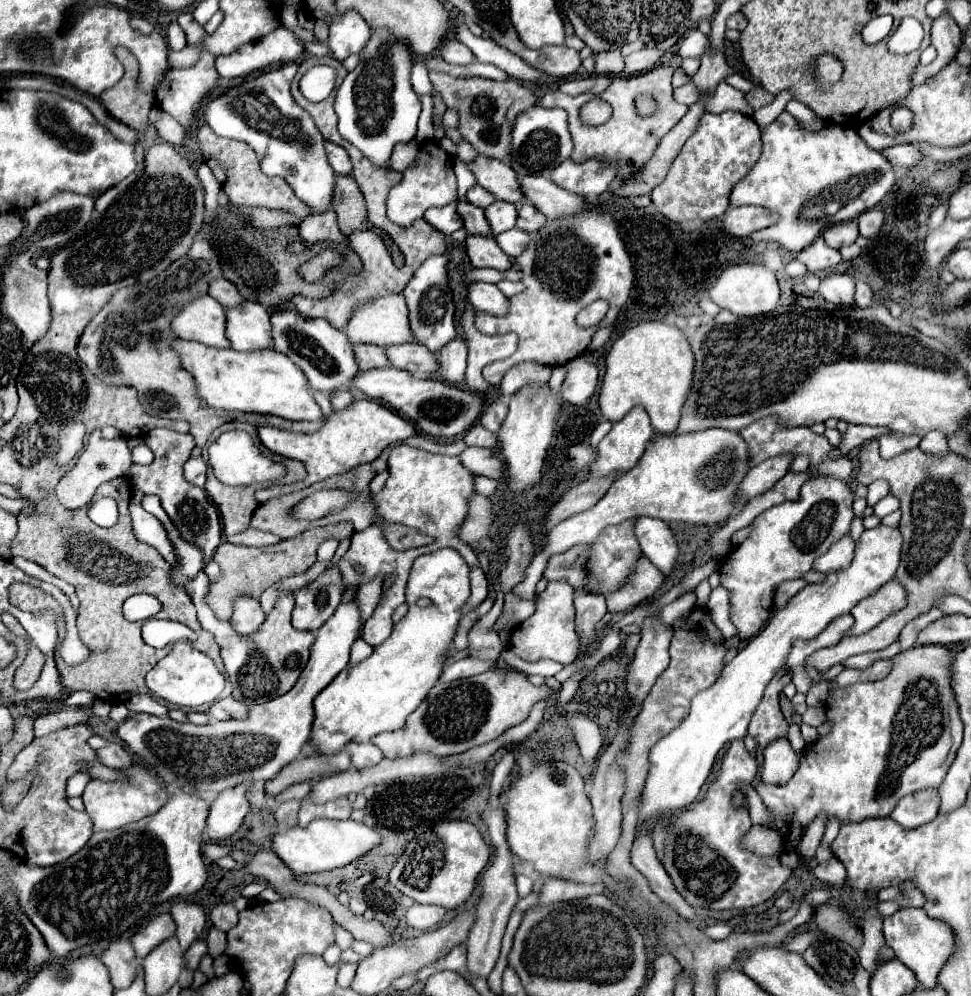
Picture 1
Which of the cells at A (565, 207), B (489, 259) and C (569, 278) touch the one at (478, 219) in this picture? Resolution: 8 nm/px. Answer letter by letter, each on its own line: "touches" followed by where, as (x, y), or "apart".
A: apart
B: touches (479, 234)
C: apart

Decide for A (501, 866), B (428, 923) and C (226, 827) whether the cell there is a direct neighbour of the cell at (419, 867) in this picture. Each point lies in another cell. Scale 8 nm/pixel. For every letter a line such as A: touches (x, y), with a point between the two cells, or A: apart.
A: touches (490, 858)
B: touches (440, 906)
C: apart

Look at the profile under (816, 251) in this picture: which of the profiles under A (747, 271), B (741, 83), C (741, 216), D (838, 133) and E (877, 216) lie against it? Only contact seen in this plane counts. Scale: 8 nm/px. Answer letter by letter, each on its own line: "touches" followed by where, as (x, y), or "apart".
A: apart
B: apart
C: apart
D: touches (807, 245)
E: apart

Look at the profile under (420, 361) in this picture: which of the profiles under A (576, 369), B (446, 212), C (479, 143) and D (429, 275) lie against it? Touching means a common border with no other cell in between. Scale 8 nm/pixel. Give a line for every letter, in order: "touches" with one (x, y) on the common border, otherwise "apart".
A: apart
B: apart
C: apart
D: touches (426, 347)

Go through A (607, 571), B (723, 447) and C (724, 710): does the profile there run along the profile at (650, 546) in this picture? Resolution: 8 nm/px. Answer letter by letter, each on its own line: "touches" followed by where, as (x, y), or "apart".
A: touches (636, 538)
B: touches (655, 517)
C: apart

